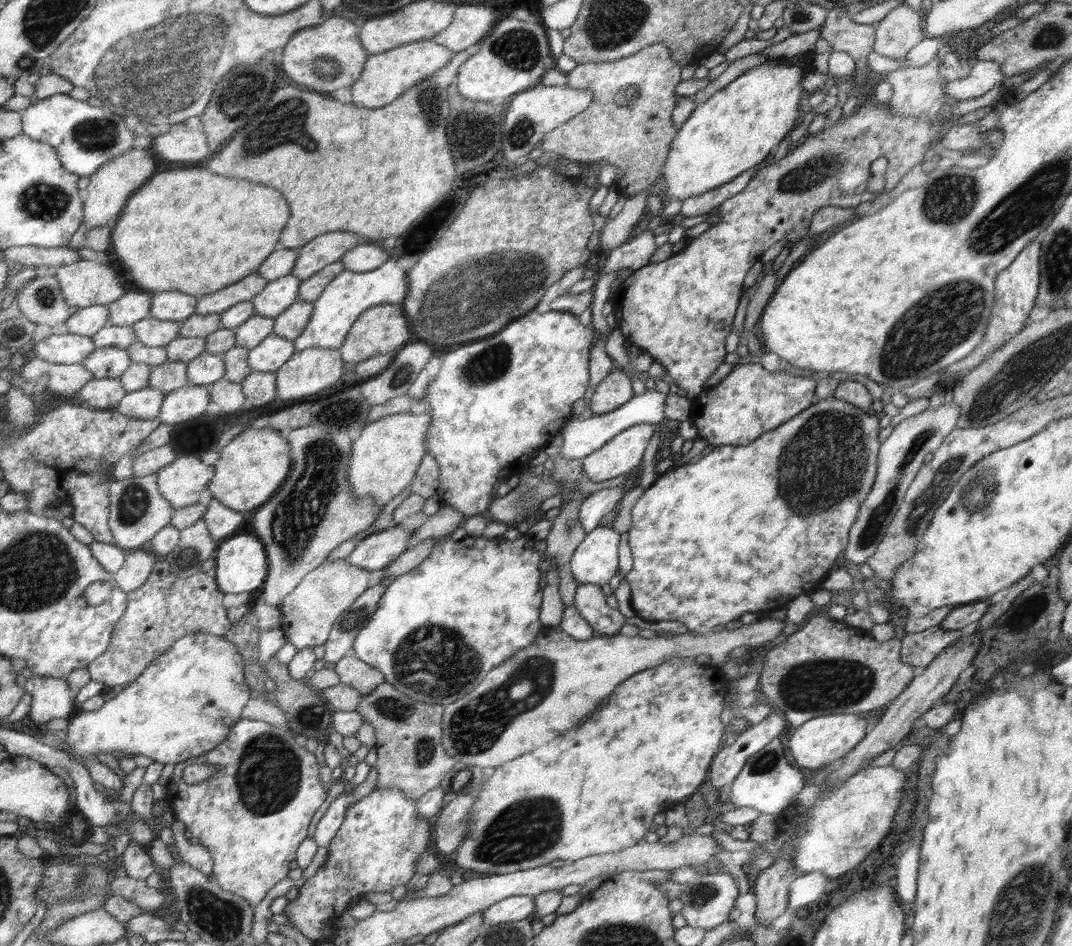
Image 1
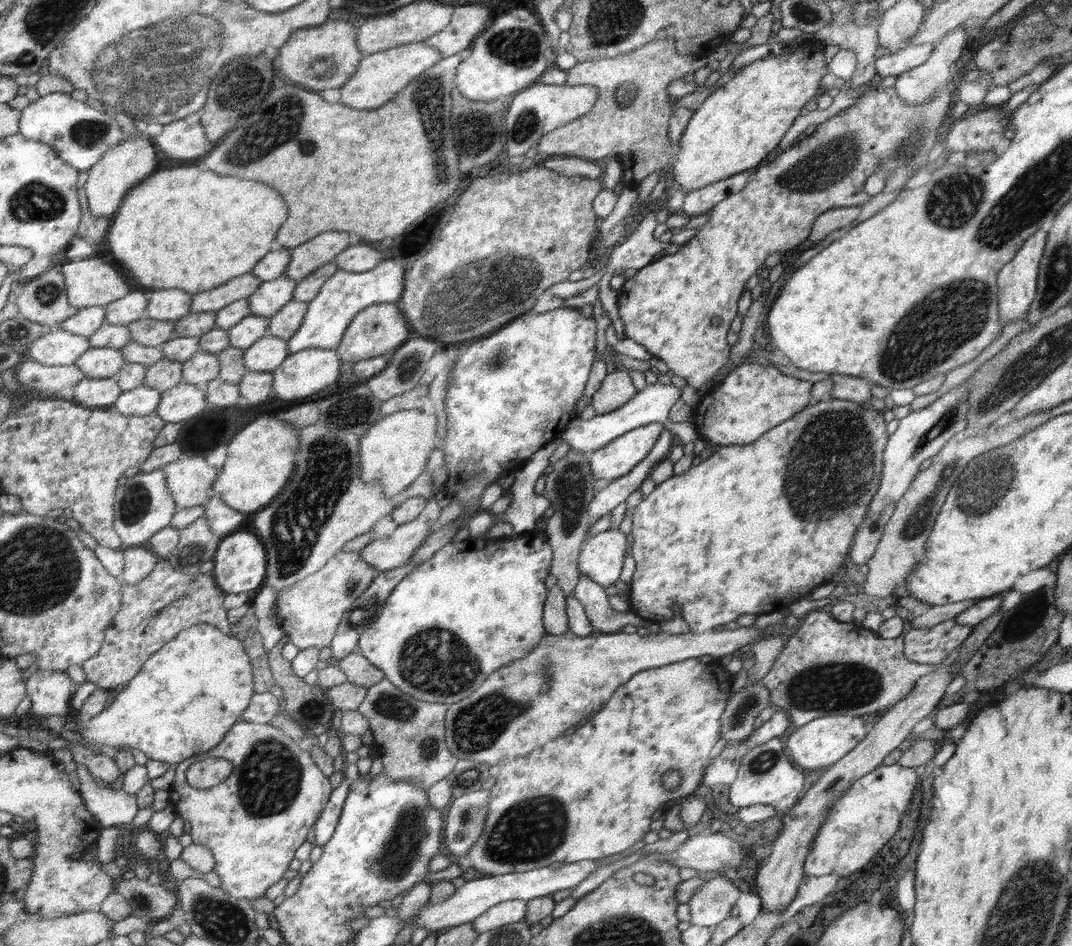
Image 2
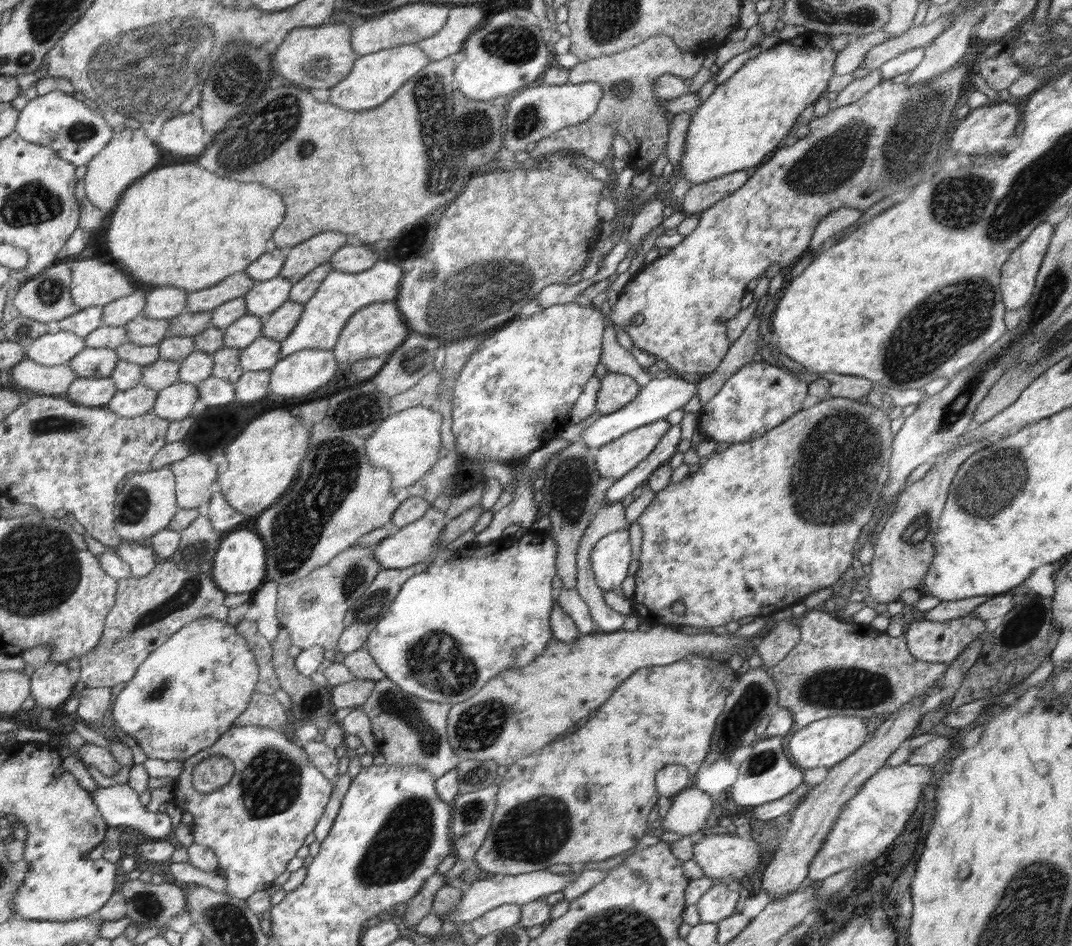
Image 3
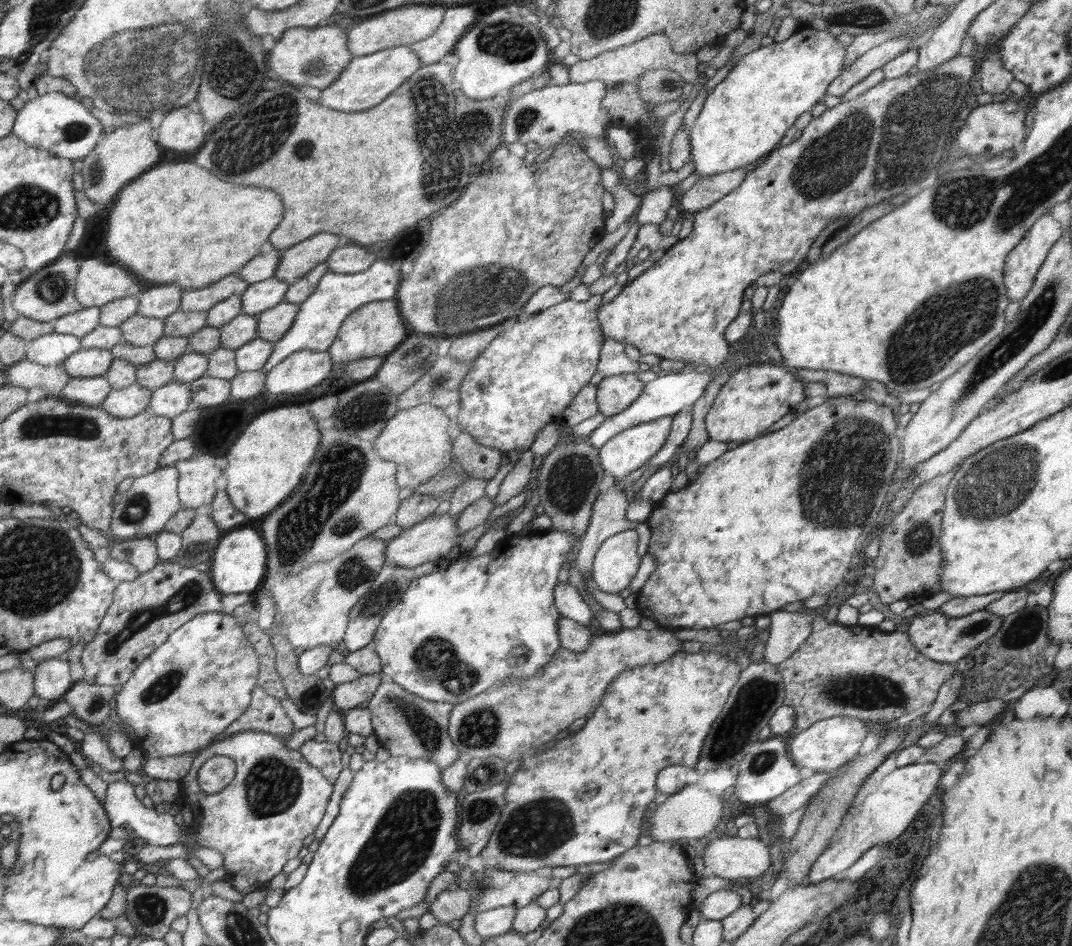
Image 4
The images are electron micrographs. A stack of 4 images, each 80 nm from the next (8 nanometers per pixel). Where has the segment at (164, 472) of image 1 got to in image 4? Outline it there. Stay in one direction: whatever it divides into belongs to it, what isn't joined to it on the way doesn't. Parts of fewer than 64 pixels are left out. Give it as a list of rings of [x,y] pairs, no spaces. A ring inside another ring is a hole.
[[[200,452],[173,464],[179,470],[178,489],[182,508],[196,509],[212,502],[217,493],[214,482],[222,474],[214,462],[216,458],[208,456],[208,452]]]

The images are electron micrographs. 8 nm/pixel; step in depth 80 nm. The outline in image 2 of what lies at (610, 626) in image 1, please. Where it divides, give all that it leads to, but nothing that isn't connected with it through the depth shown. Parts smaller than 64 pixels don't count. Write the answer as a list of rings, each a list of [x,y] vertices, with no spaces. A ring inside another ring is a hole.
[[[580,576],[574,596],[584,605],[587,618],[594,625],[595,633],[616,633],[626,625],[640,627],[647,625],[640,616],[631,612],[616,612],[611,608],[604,587],[590,581],[588,576]]]

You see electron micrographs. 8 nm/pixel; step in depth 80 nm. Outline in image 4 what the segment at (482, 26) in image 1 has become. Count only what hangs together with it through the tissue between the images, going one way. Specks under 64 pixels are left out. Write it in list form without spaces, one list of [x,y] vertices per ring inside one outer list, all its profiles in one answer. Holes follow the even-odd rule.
[[[468,6],[448,7],[440,26],[428,38],[411,44],[411,50],[422,59],[423,66],[429,66],[454,52],[474,22],[476,10]]]

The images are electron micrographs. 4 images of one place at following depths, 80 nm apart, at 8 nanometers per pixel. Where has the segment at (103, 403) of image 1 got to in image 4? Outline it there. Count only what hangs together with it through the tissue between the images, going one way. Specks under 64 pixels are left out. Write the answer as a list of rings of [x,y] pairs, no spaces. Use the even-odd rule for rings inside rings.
[[[105,375],[88,378],[70,378],[61,388],[63,399],[74,401],[80,405],[98,406],[113,388]]]

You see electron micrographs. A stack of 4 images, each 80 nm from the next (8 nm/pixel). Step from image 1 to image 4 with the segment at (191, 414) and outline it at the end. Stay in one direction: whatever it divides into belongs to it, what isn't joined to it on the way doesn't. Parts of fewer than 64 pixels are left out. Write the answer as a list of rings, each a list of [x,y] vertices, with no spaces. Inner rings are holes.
[[[172,380],[152,391],[148,407],[156,415],[172,418],[178,416],[181,412],[189,410],[191,396],[189,382]]]

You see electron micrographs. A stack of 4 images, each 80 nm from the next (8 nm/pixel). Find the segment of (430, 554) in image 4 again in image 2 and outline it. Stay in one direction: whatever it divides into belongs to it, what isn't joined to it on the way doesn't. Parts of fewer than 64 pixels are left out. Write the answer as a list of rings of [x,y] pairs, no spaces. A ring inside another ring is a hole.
[[[436,496],[433,497],[414,520],[401,524],[388,537],[369,542],[360,551],[360,558],[381,571],[407,565],[416,550],[437,529],[437,521],[442,511],[437,502]]]

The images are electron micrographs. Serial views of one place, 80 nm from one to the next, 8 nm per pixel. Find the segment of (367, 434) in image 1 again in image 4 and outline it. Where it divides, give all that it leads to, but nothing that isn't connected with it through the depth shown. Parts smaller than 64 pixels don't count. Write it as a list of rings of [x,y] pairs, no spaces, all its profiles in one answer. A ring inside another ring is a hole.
[[[422,402],[396,413],[392,420],[387,420],[382,436],[378,436],[374,442],[374,448],[378,450],[380,458],[394,461],[399,466],[396,482],[401,489],[410,488],[415,491],[420,484],[431,480],[432,476],[438,478],[439,474],[449,472],[453,442],[450,442],[448,424],[450,418],[441,407]]]

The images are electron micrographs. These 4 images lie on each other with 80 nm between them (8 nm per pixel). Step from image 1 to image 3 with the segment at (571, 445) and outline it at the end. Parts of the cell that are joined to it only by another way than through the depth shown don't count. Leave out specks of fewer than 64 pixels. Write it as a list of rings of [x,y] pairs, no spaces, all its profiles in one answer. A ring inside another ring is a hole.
[[[666,377],[662,379],[652,378],[651,381],[640,389],[638,396],[622,409],[612,414],[601,415],[590,427],[582,431],[580,441],[585,442],[593,449],[599,449],[601,446],[608,445],[623,434],[630,433],[631,430],[638,429],[640,426],[650,424],[659,419],[666,419],[666,416],[674,410],[678,410],[690,402],[693,396],[699,392],[699,383],[697,381],[689,382],[679,377]]]

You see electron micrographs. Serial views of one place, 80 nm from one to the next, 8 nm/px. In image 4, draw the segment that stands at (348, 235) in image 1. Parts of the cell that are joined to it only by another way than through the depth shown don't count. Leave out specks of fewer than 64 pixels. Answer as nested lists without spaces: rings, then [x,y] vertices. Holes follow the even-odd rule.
[[[316,234],[298,245],[285,249],[275,277],[284,282],[293,283],[310,272],[316,265],[322,264],[336,250],[340,236],[336,234]]]

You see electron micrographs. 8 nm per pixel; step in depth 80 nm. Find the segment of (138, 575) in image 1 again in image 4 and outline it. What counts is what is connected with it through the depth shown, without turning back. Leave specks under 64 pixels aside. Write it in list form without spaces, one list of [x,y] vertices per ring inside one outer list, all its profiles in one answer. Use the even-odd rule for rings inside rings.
[[[148,536],[114,542],[109,557],[117,562],[129,563],[138,574],[144,574],[155,569],[159,554],[156,554],[156,541]]]

